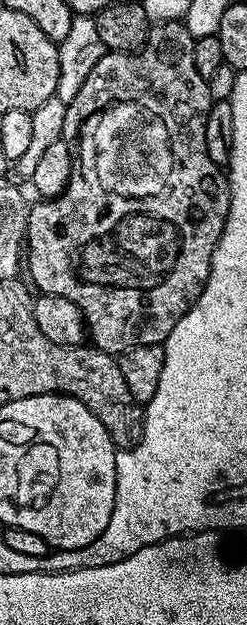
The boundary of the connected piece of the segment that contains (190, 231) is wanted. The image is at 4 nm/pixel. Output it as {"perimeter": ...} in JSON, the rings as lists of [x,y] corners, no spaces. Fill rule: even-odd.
{"perimeter":[[[162,20],[157,24],[151,25],[150,34],[146,38],[146,45],[140,50],[133,52],[106,52],[102,59],[96,63],[95,67],[88,72],[87,79],[84,80],[83,87],[80,88],[79,94],[66,107],[66,119],[64,120],[64,129],[62,130],[62,138],[66,140],[72,139],[72,149],[74,151],[74,163],[72,164],[72,176],[68,180],[66,190],[58,195],[56,198],[49,200],[38,200],[38,203],[29,207],[30,218],[26,222],[26,241],[24,243],[25,249],[28,251],[28,266],[30,262],[30,278],[29,281],[33,283],[43,294],[51,294],[52,296],[64,296],[64,300],[72,300],[72,304],[76,304],[76,308],[80,308],[80,312],[86,318],[86,325],[88,327],[88,338],[92,343],[93,349],[103,350],[106,354],[113,354],[121,356],[124,352],[128,352],[128,348],[136,348],[137,346],[157,346],[165,343],[169,338],[172,328],[176,328],[178,321],[187,314],[190,309],[196,304],[196,300],[200,296],[200,292],[204,292],[206,281],[210,275],[212,268],[212,256],[218,247],[220,236],[226,227],[228,220],[228,212],[230,211],[230,183],[227,175],[224,173],[223,167],[217,166],[212,160],[212,156],[208,156],[208,148],[204,140],[204,124],[208,120],[208,112],[212,105],[210,96],[210,84],[207,79],[202,78],[200,73],[196,72],[195,57],[193,56],[193,48],[195,39],[189,34],[185,21],[182,20]]]}

